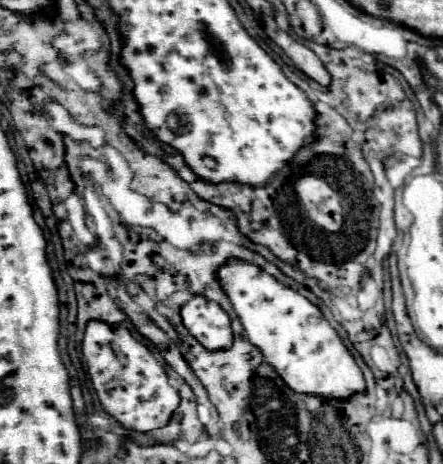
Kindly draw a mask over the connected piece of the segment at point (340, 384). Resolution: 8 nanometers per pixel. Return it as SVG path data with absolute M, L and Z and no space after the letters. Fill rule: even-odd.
M229 260L225 266L217 270L217 276L245 328L245 334L249 342L259 348L259 352L265 356L265 362L275 368L275 372L285 380L293 392L299 394L311 394L321 398L337 398L341 402L347 402L351 396L365 392L365 380L361 374L361 368L341 342L339 334L329 326L329 322L321 316L321 310L313 306L307 298L297 294L295 290L279 284L273 276L261 272L253 264L245 264L239 260Z

